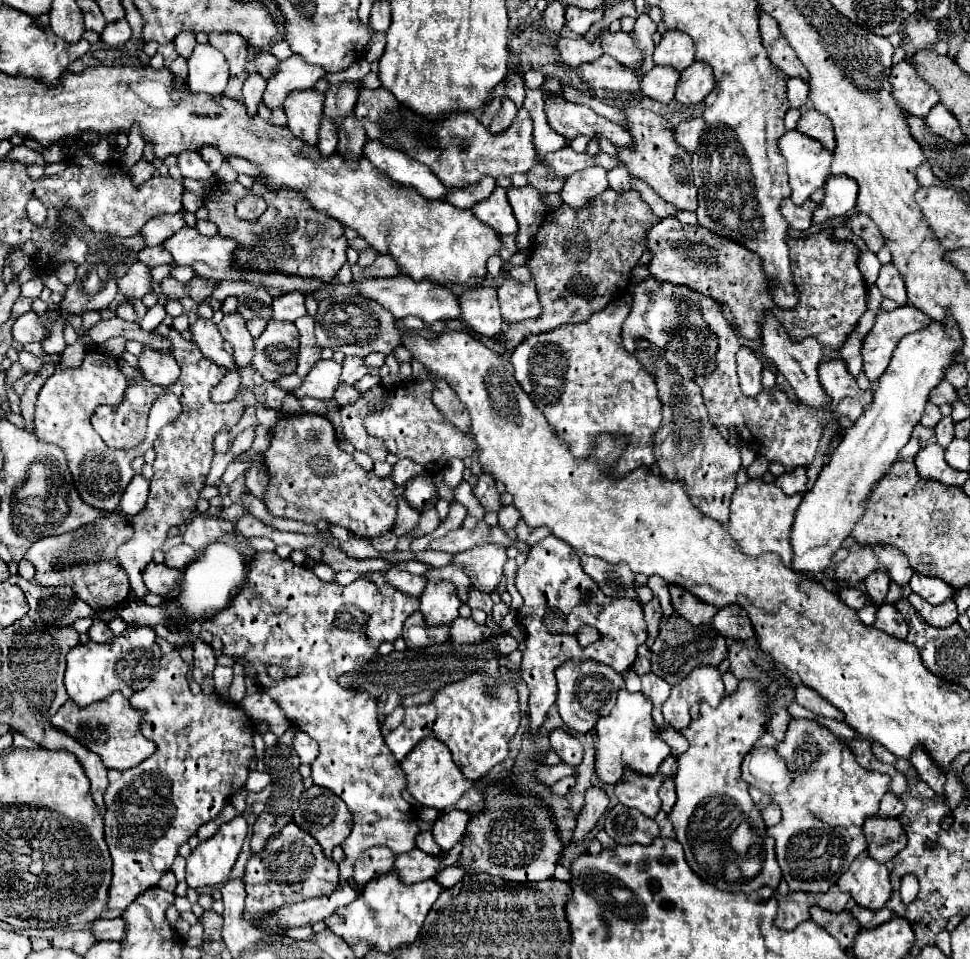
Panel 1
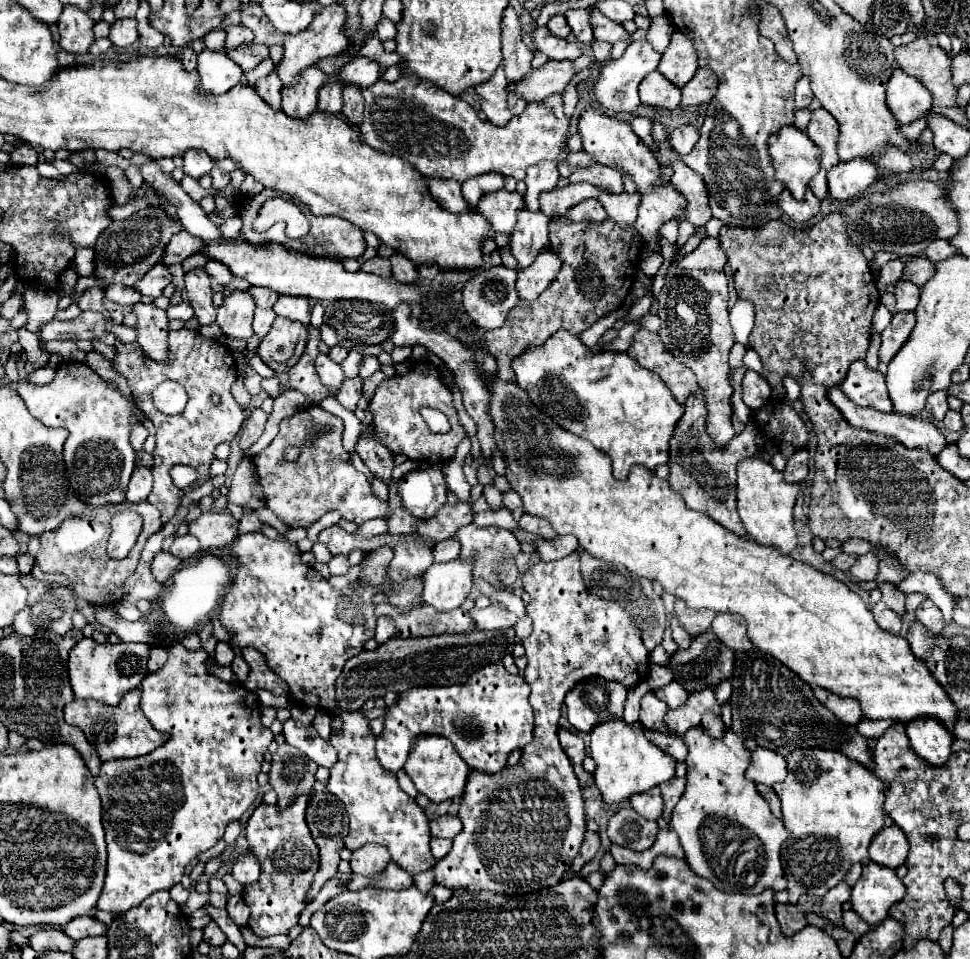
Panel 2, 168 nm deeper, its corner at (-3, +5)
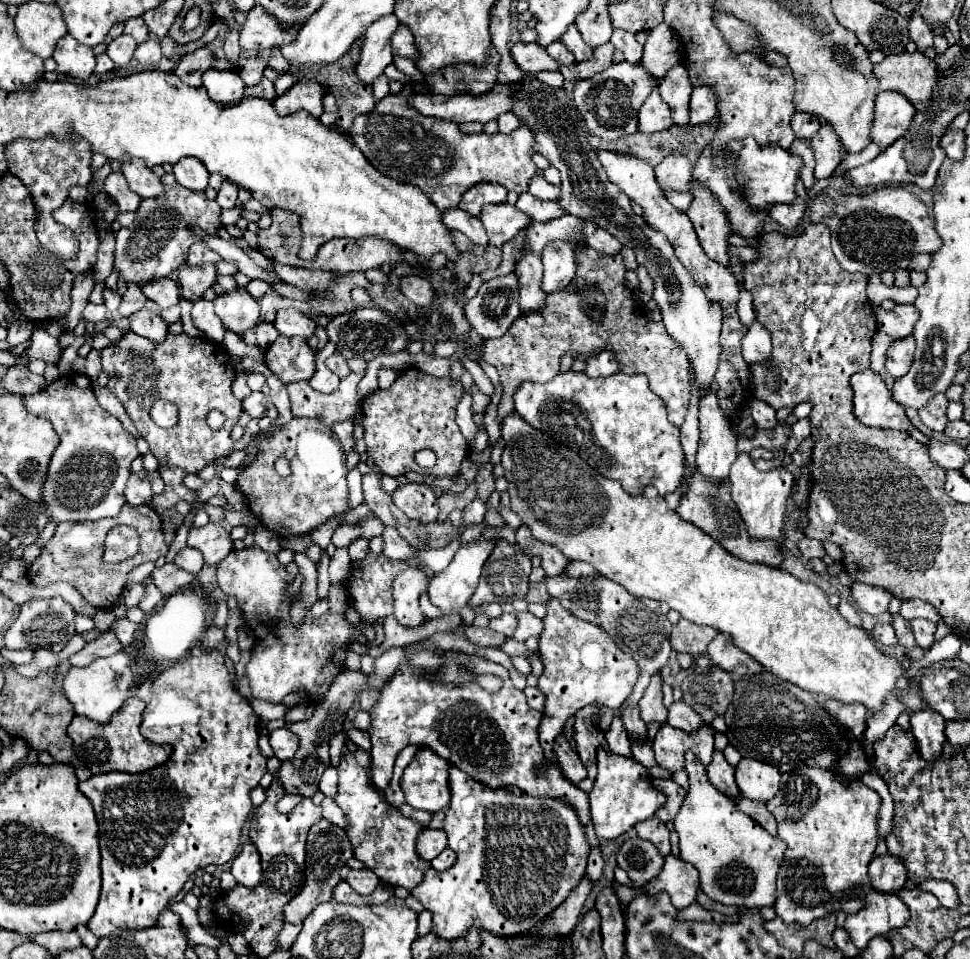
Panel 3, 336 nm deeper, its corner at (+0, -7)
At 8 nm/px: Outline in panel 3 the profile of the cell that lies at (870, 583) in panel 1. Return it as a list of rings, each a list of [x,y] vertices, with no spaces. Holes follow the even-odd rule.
[[[891,614],[893,616],[893,628],[895,628],[895,634],[897,634],[897,640],[901,646],[907,646],[911,648],[915,644],[915,638],[913,638],[913,632],[911,632],[911,624],[909,620],[901,618],[901,614]]]

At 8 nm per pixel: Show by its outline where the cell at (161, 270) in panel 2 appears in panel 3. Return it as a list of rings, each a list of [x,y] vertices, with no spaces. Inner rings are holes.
[[[171,278],[163,280],[151,280],[141,286],[143,294],[153,300],[159,308],[171,308],[179,302],[179,286]]]

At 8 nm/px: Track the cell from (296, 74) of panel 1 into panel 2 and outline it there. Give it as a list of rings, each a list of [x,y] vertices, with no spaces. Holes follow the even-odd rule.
[[[340,4],[322,8],[320,12],[316,12],[312,24],[306,30],[302,30],[298,34],[284,34],[284,60],[276,68],[282,84],[292,86],[304,68],[314,66],[320,58],[338,56],[340,52],[344,52],[348,48],[348,42],[350,40],[346,38],[346,10]]]

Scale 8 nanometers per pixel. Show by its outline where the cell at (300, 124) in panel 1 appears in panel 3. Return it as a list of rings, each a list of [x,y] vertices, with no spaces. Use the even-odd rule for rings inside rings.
[[[303,78],[293,88],[289,88],[285,94],[277,96],[273,106],[283,116],[305,110],[311,116],[319,118],[321,112],[323,112],[323,106],[321,106],[323,94],[325,94],[325,88],[317,80],[305,80]]]

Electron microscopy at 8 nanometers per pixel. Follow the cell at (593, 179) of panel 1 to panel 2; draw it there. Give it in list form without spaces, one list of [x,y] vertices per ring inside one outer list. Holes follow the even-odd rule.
[[[584,200],[562,216],[562,220],[568,220],[568,222],[592,222],[592,224],[600,224],[606,218],[608,214],[598,200]]]

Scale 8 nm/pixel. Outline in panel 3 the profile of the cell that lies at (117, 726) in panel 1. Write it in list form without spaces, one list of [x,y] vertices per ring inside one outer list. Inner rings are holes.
[[[129,698],[108,724],[97,724],[93,720],[87,720],[85,716],[75,716],[71,720],[71,724],[67,728],[67,736],[73,740],[79,760],[89,764],[87,768],[93,774],[111,772],[111,770],[137,774],[137,772],[145,772],[145,770],[151,770],[151,768],[163,764],[163,760],[167,760],[171,756],[171,746],[151,744],[149,740],[145,740],[141,736],[139,724],[141,724],[141,714],[146,706],[146,703],[141,702],[139,698]]]

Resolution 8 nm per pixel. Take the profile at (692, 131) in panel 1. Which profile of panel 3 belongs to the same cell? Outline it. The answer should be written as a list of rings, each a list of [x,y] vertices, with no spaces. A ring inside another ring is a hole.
[[[671,152],[657,168],[655,168],[655,176],[659,186],[671,188],[671,190],[687,190],[689,182],[691,182],[691,162],[685,154],[681,152]]]

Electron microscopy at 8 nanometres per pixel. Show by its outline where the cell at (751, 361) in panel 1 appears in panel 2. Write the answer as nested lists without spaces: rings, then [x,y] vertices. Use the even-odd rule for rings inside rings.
[[[752,370],[746,372],[742,390],[744,390],[744,402],[750,410],[762,408],[770,398],[770,386],[766,384],[766,380],[762,380],[758,372],[752,372]]]

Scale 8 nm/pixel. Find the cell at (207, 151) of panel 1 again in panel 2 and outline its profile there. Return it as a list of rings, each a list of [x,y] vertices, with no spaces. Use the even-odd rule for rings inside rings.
[[[214,166],[214,168],[212,168],[210,176],[214,178],[214,182],[212,182],[212,188],[224,190],[224,188],[230,184],[230,174],[228,174],[228,172],[222,172],[218,166]]]

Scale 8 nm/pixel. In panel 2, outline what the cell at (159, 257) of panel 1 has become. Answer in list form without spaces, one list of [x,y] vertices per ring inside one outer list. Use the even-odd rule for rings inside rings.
[[[186,230],[180,232],[178,236],[174,236],[166,248],[166,256],[162,260],[162,264],[170,266],[170,264],[182,264],[186,258],[190,258],[192,254],[200,252],[206,248],[206,240],[196,238],[192,234],[188,234]]]

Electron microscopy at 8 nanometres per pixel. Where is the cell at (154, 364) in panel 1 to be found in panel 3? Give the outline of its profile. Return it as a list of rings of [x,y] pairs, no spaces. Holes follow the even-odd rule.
[[[139,310],[135,314],[129,316],[129,324],[131,324],[131,332],[143,336],[143,338],[149,338],[153,342],[163,342],[165,336],[167,336],[167,322],[159,316],[159,314],[153,314],[151,310]]]

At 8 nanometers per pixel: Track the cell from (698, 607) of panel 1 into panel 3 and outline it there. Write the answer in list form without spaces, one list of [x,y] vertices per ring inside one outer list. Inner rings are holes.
[[[679,620],[671,630],[671,646],[677,652],[689,652],[699,656],[707,650],[707,644],[715,638],[717,630],[711,626],[697,626],[689,620]]]

